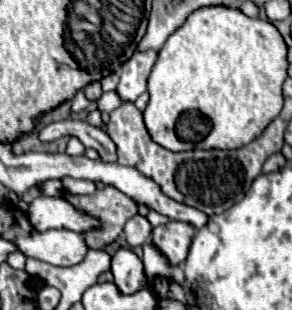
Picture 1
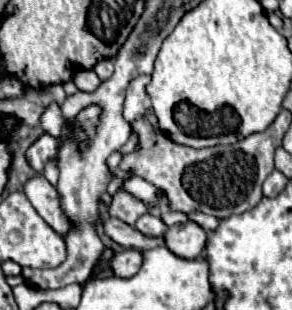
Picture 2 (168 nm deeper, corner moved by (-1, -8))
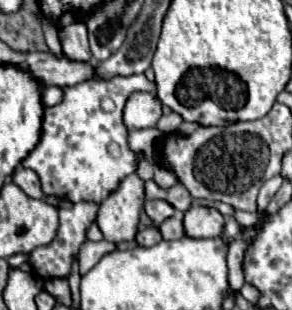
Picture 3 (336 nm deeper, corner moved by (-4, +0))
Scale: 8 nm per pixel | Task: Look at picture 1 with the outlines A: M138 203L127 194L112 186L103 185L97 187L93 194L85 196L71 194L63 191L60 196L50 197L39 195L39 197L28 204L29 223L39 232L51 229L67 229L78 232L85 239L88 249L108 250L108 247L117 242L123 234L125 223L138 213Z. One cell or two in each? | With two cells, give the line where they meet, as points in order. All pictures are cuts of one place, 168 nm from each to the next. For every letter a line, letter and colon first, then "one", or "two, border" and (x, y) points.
A: two, border (59, 196), (97, 221), (96, 226), (81, 233)

